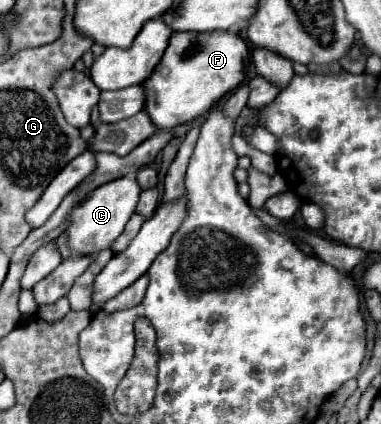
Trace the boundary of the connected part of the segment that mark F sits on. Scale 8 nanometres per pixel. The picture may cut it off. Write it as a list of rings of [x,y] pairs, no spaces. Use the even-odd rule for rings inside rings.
[[[217,29],[203,33],[177,31],[173,33],[161,63],[147,83],[143,83],[147,93],[145,111],[159,129],[173,129],[177,125],[191,123],[241,85],[247,63],[249,49],[239,33]]]

